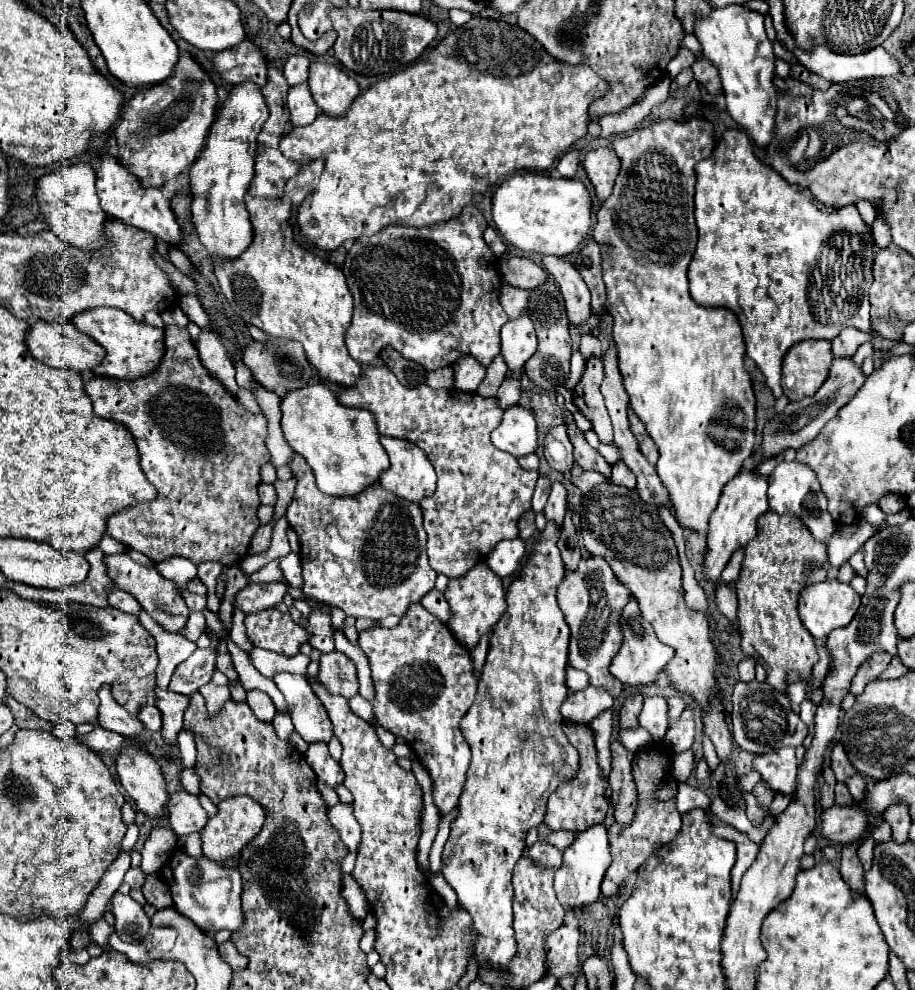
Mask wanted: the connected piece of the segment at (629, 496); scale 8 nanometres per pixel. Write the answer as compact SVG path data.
M609 482L603 486L595 486L595 490L591 490L591 494L583 494L579 518L581 518L581 538L583 538L585 548L593 556L601 556L607 560L607 564L613 568L617 580L623 582L623 586L627 586L631 590L631 594L637 598L641 616L655 628L657 638L675 650L673 660L665 666L669 682L675 686L677 692L691 696L693 702L701 706L701 714L705 714L707 706L709 706L709 696L715 692L715 684L717 684L717 678L715 678L717 652L709 640L709 620L705 618L703 612L687 608L687 604L683 600L681 566L679 566L679 558L677 558L677 548L671 538L671 532L661 522L657 510L653 510L647 502L643 502L635 490L629 490L625 486Z

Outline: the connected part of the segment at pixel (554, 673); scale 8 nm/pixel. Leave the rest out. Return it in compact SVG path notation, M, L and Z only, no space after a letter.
M553 524L545 526L539 542L527 556L523 570L507 588L507 610L493 626L475 702L461 718L459 726L465 742L471 746L471 764L457 802L459 816L451 822L451 834L443 848L441 874L455 890L457 904L471 914L471 928L479 938L479 946L475 946L477 962L487 962L495 970L509 966L515 956L511 872L525 852L525 834L531 826L543 822L551 792L579 770L577 750L567 742L567 736L561 730L563 718L559 712L569 692L565 684L569 630L563 612L557 606L557 586L565 576L565 566L557 548L559 534L561 532Z

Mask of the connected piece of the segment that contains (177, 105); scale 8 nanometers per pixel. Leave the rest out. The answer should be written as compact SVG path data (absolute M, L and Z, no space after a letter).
M179 54L179 62L173 70L173 76L157 86L141 88L123 108L121 120L115 126L115 140L119 146L117 160L123 168L127 168L143 188L161 188L167 180L179 176L185 168L189 168L199 152L205 146L207 132L215 120L215 106L217 106L217 88L211 78L203 72L203 68L187 54Z

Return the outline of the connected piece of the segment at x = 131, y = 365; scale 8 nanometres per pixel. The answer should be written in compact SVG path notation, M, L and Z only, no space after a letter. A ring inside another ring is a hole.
M97 308L97 310L87 310L81 312L73 318L73 324L87 336L91 336L93 340L97 340L103 348L105 354L111 362L101 362L101 366L97 366L93 370L95 376L103 376L103 378L127 378L127 380L135 380L135 378L143 378L147 374L151 374L163 354L165 354L165 334L163 328L153 328L149 324L143 322L135 322L129 314L117 310L117 308Z

